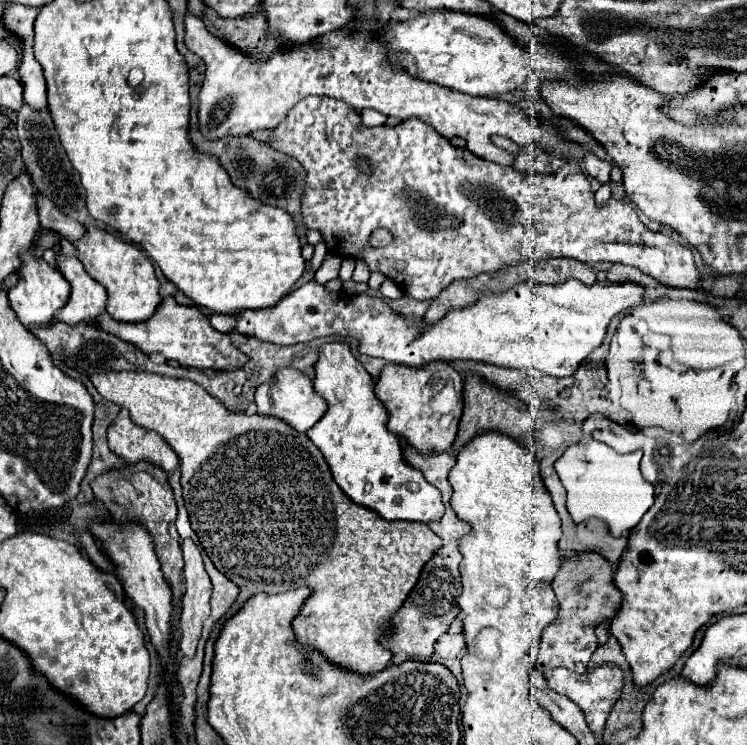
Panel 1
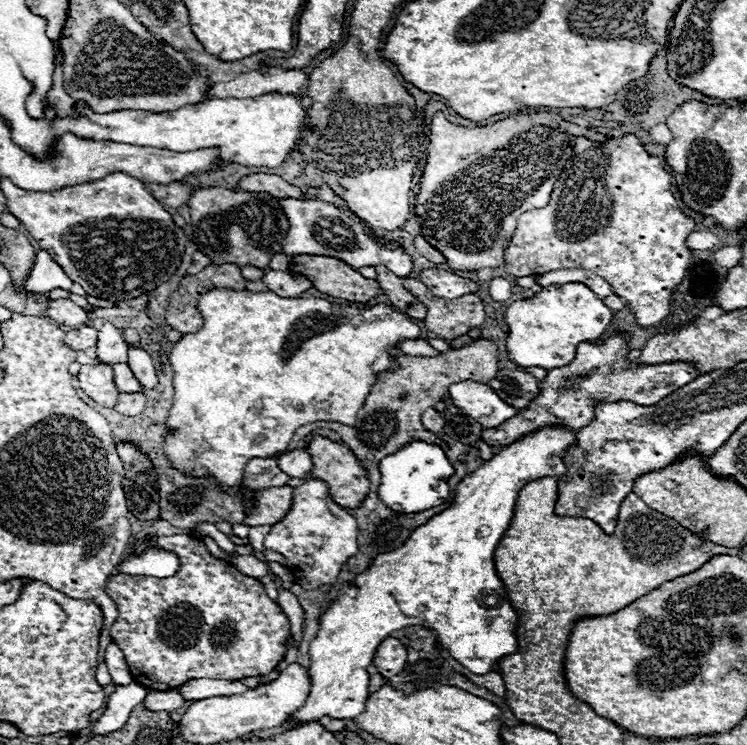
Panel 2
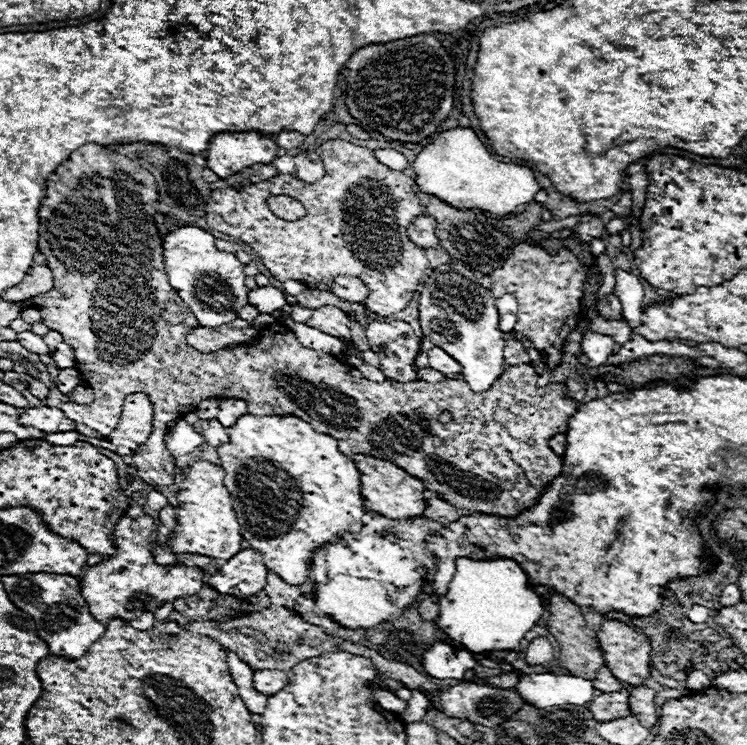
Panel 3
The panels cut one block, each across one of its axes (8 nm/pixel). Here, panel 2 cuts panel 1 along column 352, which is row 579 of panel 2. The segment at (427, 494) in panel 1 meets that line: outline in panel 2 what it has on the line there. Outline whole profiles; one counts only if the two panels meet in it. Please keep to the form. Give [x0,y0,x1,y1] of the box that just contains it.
[288,426,576,726]

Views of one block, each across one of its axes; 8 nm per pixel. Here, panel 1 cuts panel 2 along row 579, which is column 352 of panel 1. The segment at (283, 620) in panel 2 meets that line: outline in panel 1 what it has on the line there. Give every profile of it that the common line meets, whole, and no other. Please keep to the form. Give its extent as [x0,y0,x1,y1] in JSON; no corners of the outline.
[270,96,702,300]

